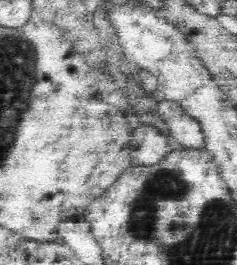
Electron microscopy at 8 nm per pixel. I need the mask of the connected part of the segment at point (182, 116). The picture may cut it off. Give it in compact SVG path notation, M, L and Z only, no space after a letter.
M159 101L158 113L168 124L170 135L179 142L179 146L183 146L183 149L205 148L205 137L198 120L189 116L176 102Z

